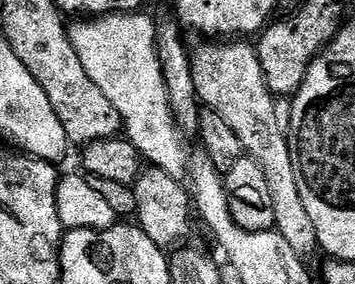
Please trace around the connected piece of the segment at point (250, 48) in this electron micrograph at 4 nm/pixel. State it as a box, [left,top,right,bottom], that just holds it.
[191,41,318,257]

